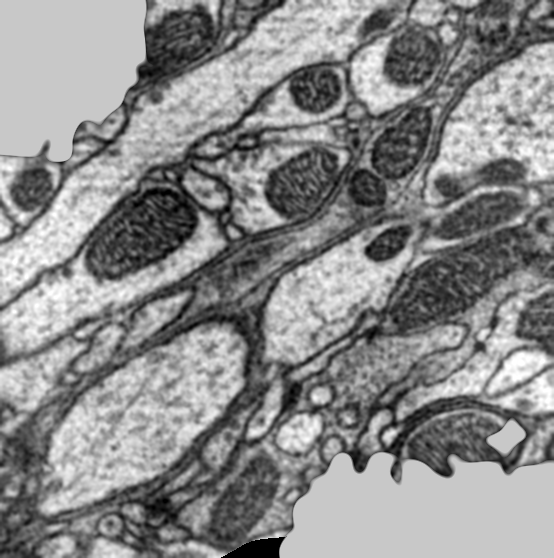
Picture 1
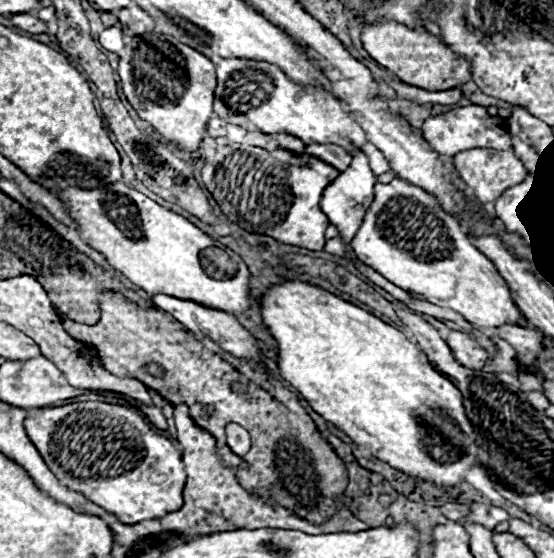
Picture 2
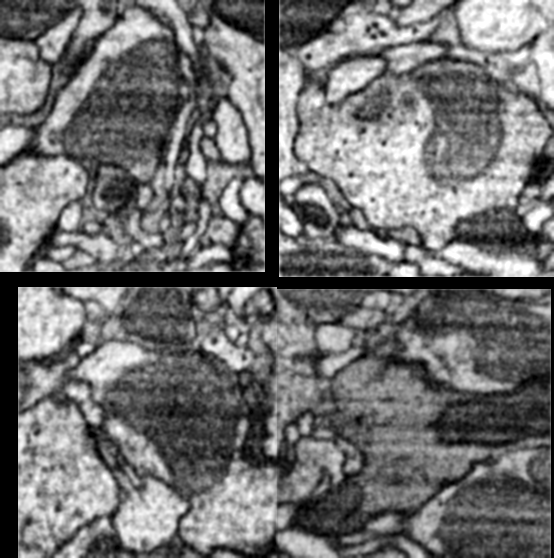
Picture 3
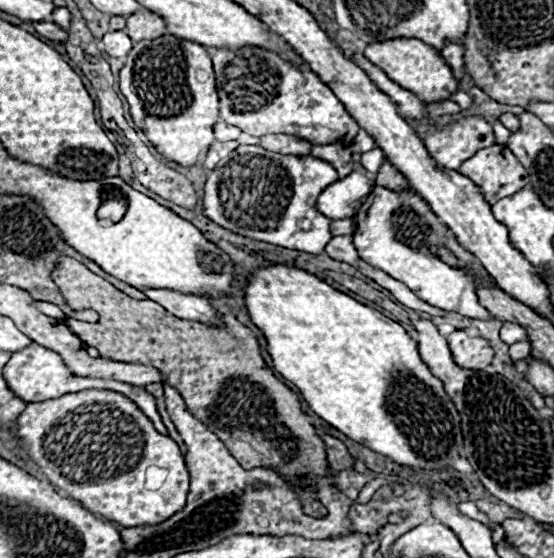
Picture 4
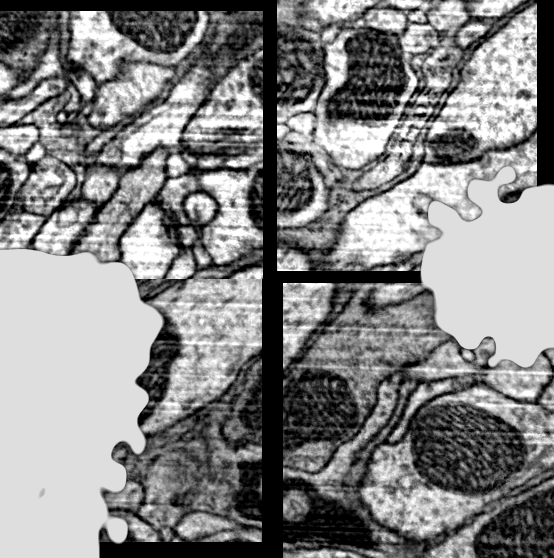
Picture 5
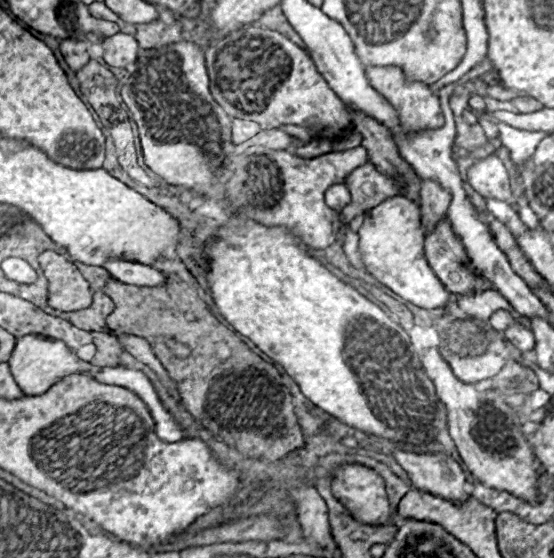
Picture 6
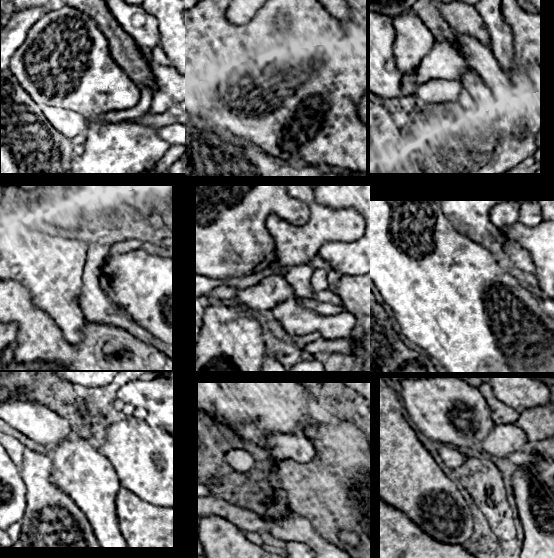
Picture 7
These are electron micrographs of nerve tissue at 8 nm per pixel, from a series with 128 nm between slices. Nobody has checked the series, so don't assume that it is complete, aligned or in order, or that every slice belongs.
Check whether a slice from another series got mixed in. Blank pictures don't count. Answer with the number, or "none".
3

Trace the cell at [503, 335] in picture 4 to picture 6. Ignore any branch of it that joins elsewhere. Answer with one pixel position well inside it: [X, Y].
[500, 320]

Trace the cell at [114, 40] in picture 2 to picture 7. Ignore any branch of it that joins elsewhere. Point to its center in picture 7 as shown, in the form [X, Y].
[504, 439]

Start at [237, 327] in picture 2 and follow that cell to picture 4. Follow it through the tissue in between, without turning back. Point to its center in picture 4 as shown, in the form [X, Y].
[193, 308]

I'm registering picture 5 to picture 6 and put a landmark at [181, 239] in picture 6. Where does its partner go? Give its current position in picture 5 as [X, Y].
[354, 230]

